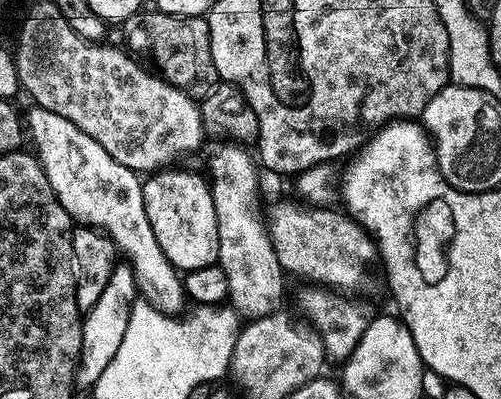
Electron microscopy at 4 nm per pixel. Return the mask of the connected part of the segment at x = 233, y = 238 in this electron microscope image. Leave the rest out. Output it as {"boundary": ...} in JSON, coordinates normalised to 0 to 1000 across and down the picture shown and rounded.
{"boundary":[[[445,358],[435,368],[439,373],[421,398],[419,444],[425,519],[433,529],[433,662],[449,679],[449,699],[457,699],[459,772],[485,799],[533,794],[539,784],[559,782],[569,687],[553,649],[553,629],[545,629],[531,561],[509,546],[517,534],[519,426],[487,366]]]}

